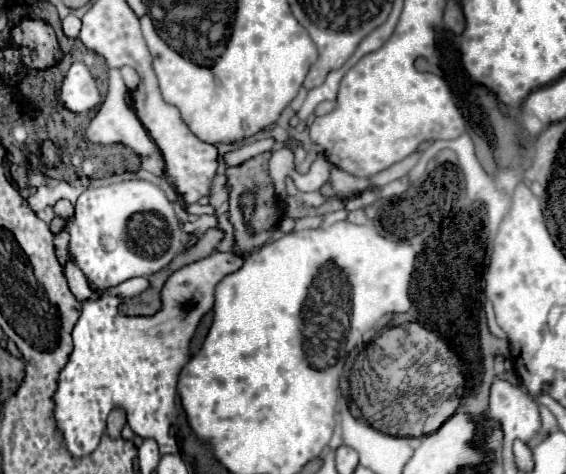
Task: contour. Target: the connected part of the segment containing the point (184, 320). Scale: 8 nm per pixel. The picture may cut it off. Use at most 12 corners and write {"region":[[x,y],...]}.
{"region":[[242,256],[166,280],[160,310],[82,304],[52,416],[74,458],[114,408],[136,436],[170,438],[178,372],[214,288]]}

